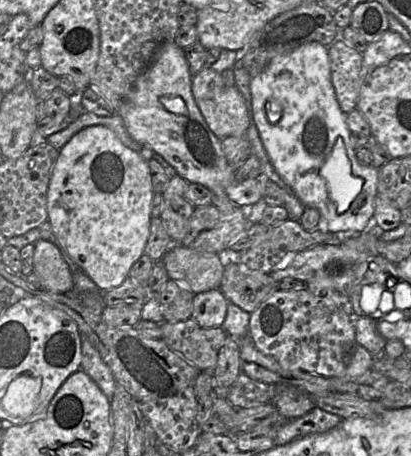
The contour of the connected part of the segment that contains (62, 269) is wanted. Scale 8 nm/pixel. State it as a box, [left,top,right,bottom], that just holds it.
[33,239,74,293]

